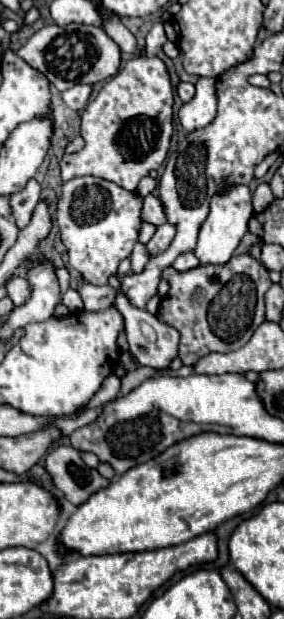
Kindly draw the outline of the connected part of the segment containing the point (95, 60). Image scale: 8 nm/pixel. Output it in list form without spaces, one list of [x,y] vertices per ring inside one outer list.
[[[84,24],[44,26],[18,50],[18,56],[42,72],[58,92],[64,92],[76,84],[96,84],[108,80],[120,66],[118,44],[100,26]]]

